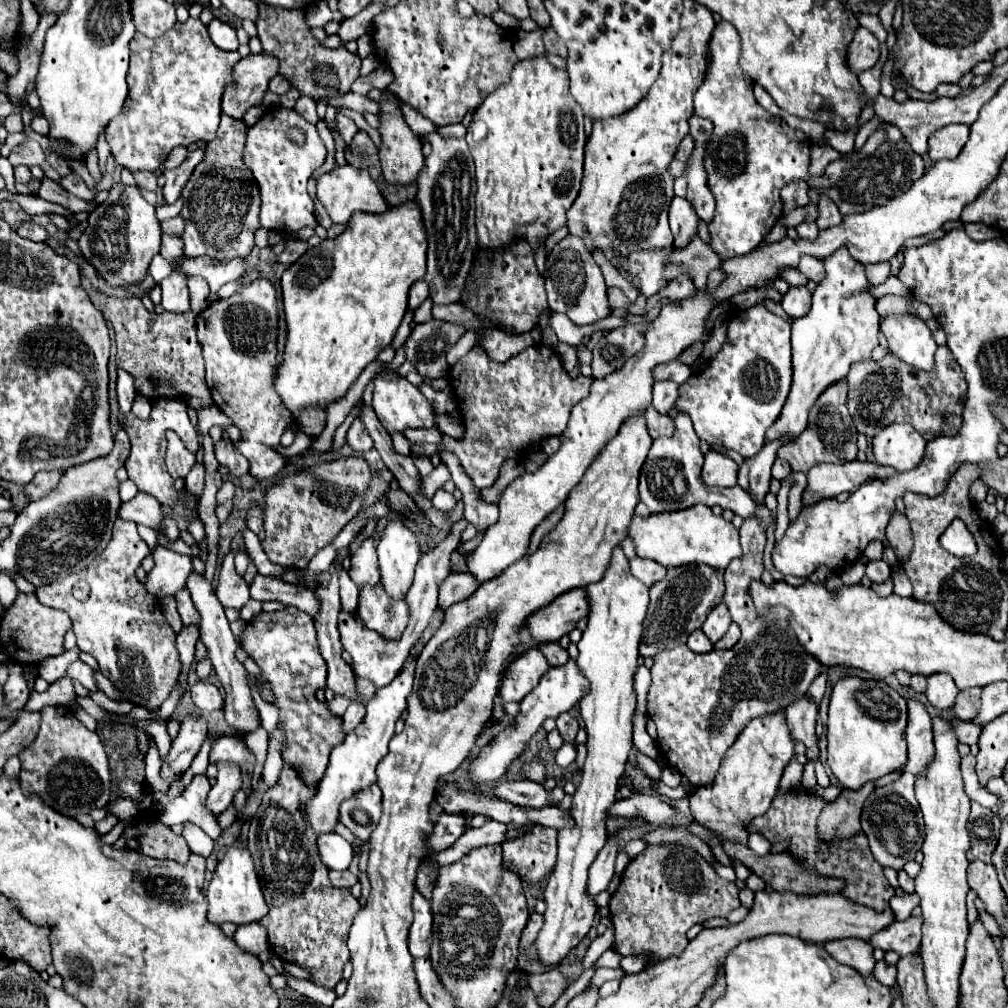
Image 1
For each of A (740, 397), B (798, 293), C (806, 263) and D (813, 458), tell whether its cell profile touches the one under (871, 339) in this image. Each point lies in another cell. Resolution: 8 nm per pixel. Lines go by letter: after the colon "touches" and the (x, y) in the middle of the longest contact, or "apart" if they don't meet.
A: touches (790, 382)
B: touches (807, 311)
C: touches (825, 272)
D: touches (812, 406)

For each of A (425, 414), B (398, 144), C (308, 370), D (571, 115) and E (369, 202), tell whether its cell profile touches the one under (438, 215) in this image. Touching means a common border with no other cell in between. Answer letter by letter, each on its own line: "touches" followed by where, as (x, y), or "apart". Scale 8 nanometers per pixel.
A: apart
B: touches (422, 168)
C: touches (425, 235)
D: touches (475, 191)
E: apart

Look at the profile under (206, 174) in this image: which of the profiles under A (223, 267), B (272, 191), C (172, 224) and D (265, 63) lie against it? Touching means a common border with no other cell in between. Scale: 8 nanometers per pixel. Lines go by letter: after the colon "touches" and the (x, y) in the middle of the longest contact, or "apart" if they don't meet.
A: touches (215, 257)
B: touches (253, 177)
C: touches (184, 223)
D: touches (232, 117)

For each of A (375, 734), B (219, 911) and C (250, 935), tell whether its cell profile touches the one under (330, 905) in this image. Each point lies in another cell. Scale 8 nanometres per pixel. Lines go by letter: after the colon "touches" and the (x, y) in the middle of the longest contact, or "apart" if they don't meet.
A: touches (305, 814)
B: touches (259, 882)
C: touches (267, 933)

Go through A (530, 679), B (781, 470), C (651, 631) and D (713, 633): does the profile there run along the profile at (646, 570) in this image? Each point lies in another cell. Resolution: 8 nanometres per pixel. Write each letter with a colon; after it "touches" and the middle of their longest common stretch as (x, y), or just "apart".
A: apart
B: apart
C: touches (661, 579)
D: apart

